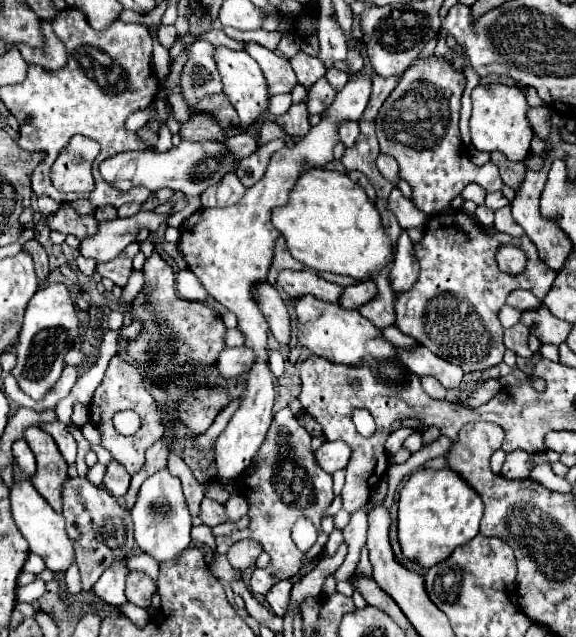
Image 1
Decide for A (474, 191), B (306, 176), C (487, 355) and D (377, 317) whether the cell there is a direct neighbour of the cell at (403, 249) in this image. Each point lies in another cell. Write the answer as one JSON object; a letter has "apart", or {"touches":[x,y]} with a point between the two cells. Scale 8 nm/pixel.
{"A":"apart","B":{"touches":[393,251]},"C":{"touches":[418,274]},"D":{"touches":[389,277]}}

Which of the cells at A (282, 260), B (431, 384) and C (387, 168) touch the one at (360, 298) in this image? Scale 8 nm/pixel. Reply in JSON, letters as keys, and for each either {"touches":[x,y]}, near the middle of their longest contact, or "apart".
{"A":"apart","B":"apart","C":"apart"}

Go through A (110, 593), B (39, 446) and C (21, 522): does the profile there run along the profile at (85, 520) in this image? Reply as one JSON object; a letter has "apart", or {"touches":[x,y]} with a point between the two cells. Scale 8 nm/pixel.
{"A":{"touches":[107,568]},"B":{"touches":[62,494]},"C":{"touches":[67,535]}}

